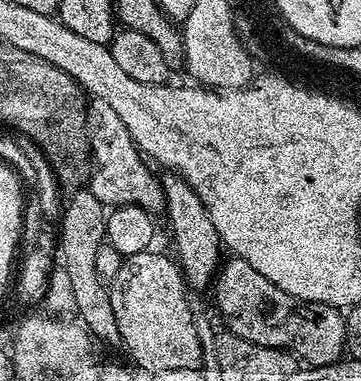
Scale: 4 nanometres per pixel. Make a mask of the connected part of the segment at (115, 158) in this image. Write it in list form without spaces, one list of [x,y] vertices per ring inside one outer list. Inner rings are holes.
[[[93,98],[88,101],[86,116],[89,155],[93,158],[93,173],[89,175],[87,191],[95,194],[95,198],[99,198],[99,202],[106,206],[134,204],[153,214],[164,213],[165,204],[155,206],[155,202],[135,202],[135,198],[127,198],[127,186],[129,192],[135,188],[133,184],[129,184],[131,178],[141,180],[145,176],[150,176],[154,169],[143,159],[141,149],[134,144],[133,140],[127,140],[127,126],[123,126],[119,114],[115,114],[115,110],[107,106],[107,102]]]

